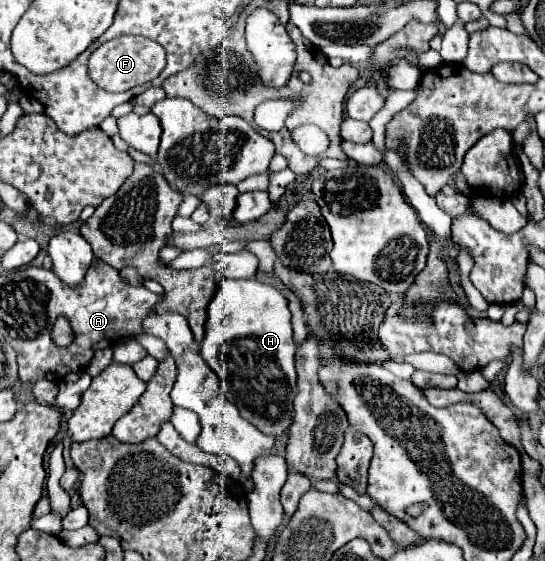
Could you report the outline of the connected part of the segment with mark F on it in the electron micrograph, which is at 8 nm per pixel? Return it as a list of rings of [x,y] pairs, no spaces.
[[[120,36],[116,40],[104,42],[90,54],[88,76],[96,86],[106,92],[126,92],[138,84],[152,82],[164,70],[164,50],[154,40],[144,36]]]

